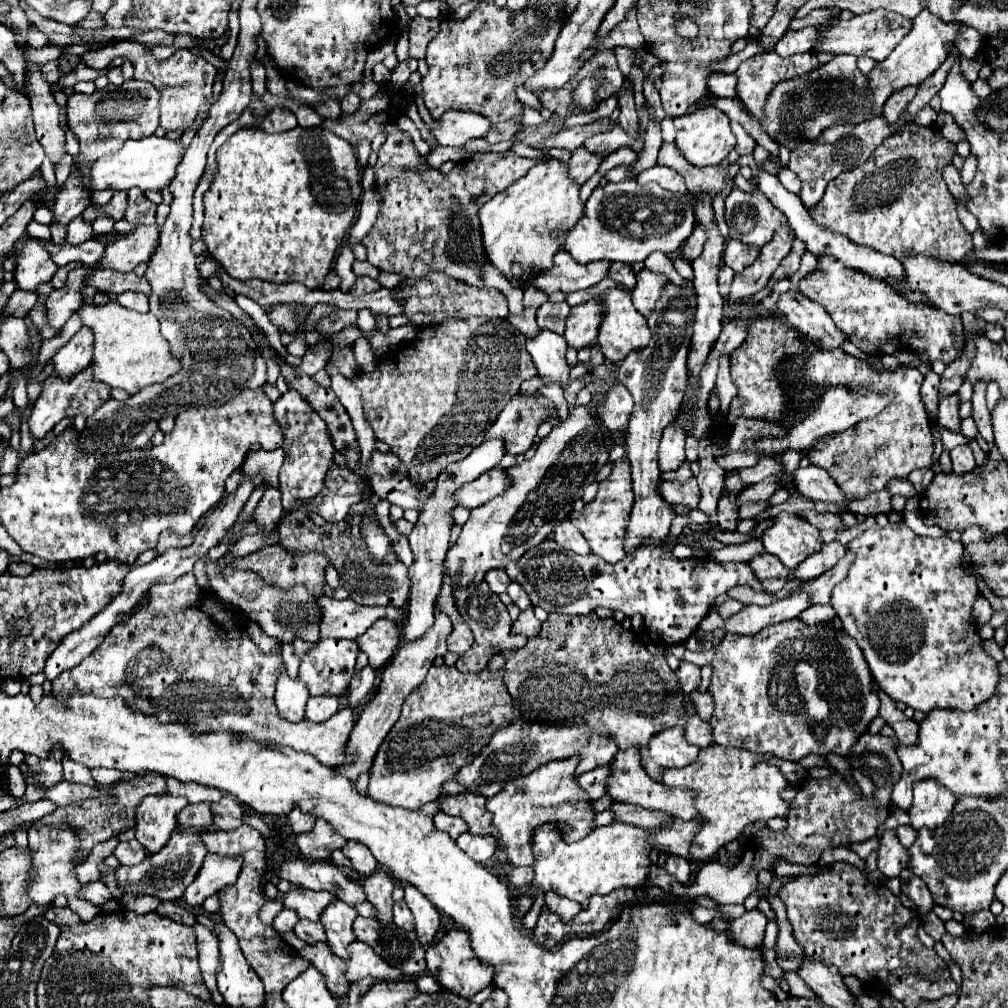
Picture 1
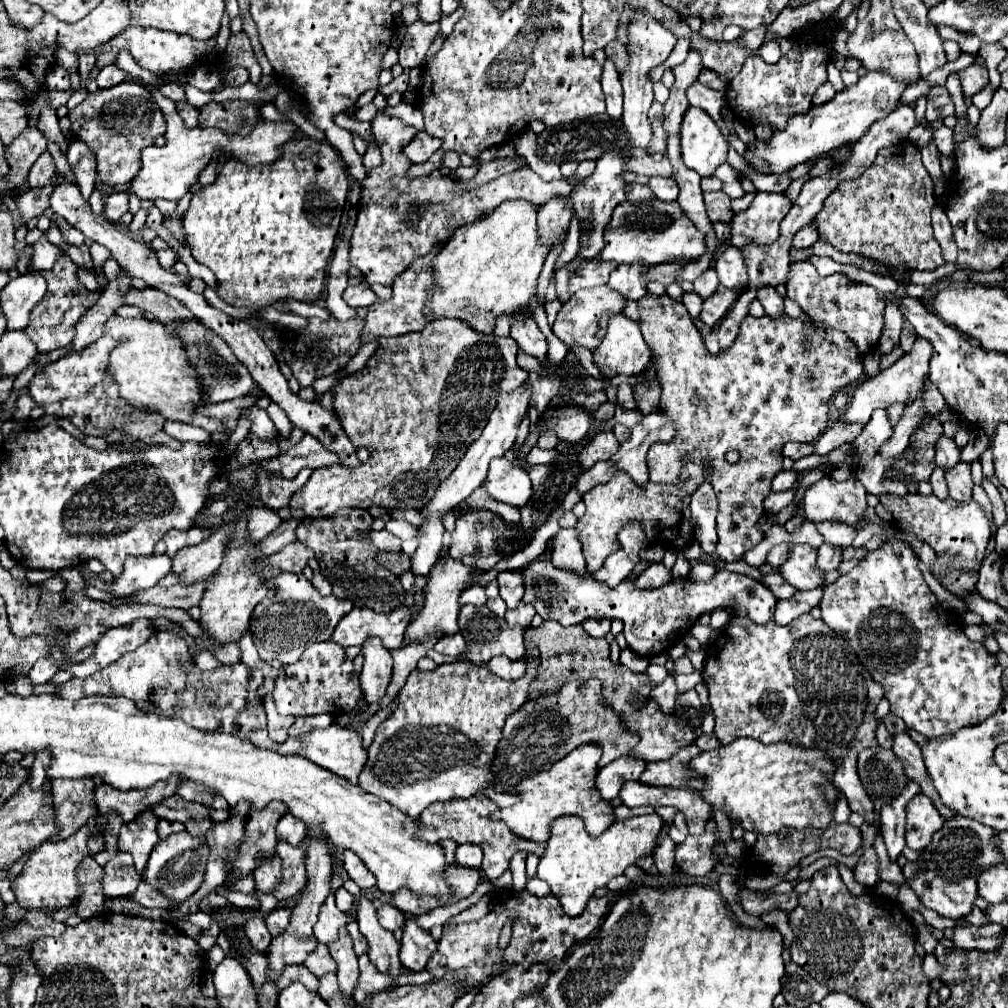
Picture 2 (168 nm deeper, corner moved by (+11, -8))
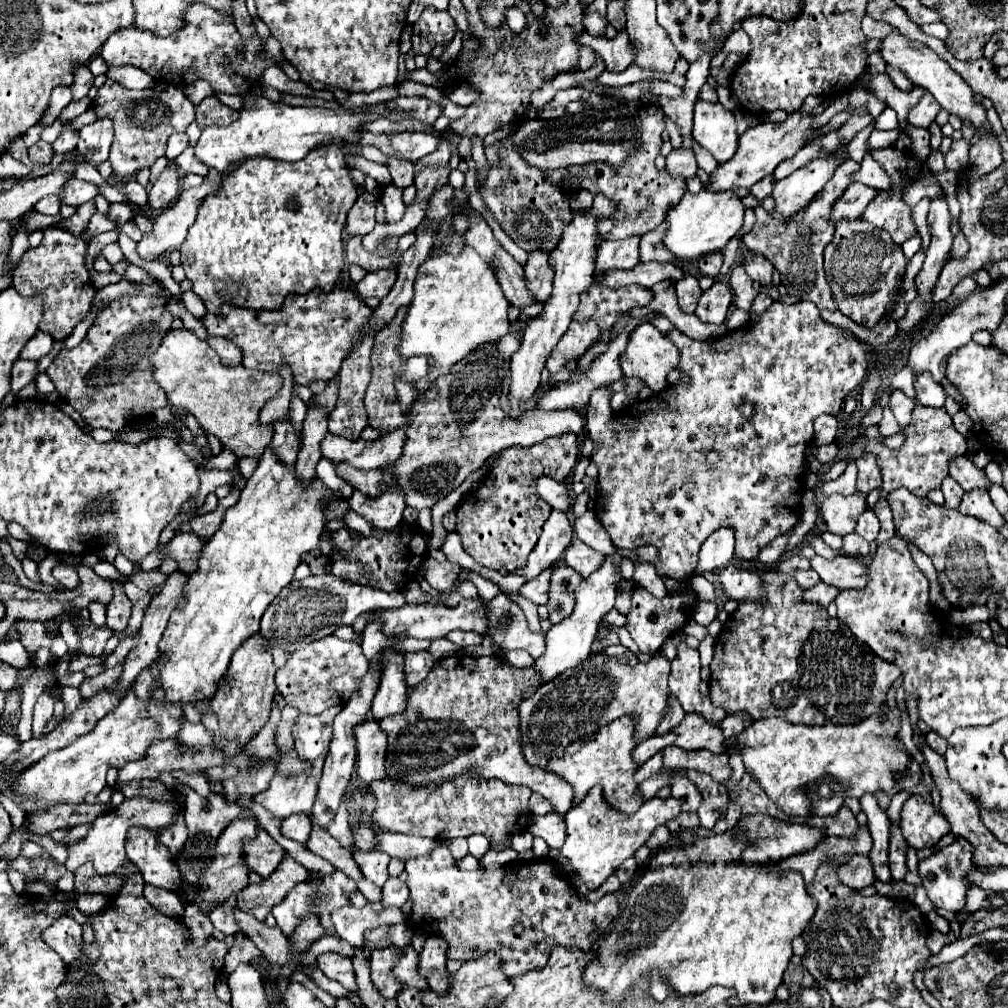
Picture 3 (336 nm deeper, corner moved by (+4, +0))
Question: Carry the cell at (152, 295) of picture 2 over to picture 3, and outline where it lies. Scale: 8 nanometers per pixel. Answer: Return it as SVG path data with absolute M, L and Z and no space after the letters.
M335 288L331 292L321 292L321 290L311 290L309 294L289 294L279 310L249 310L249 308L239 308L231 304L221 306L221 314L205 314L201 318L203 326L207 328L209 336L225 336L231 338L241 352L245 354L245 366L253 370L263 370L263 372L275 372L281 362L289 364L293 370L293 378L297 384L309 386L313 380L331 380L337 376L341 368L341 360L351 352L353 340L357 338L359 330L371 320L373 310L363 304L359 296L355 296L347 288Z

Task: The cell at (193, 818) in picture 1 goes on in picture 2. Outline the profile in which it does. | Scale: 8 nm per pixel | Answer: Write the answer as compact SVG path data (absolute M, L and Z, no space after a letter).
M158 820L158 836L160 840L168 838L170 832L182 832L184 830L184 824L180 822L170 822L170 820Z

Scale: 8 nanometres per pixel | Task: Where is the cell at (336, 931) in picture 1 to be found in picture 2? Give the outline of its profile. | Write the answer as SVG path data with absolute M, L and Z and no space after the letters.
M346 928L340 930L340 938L332 944L328 944L332 958L338 964L338 984L340 990L344 994L344 998L348 998L348 1002L352 1002L352 990L356 988L356 978L360 976L358 970L358 956L354 952L352 946L352 938L346 932Z

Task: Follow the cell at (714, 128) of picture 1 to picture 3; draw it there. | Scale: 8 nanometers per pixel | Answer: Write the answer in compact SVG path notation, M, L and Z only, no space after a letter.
M699 100L695 104L693 138L703 146L719 164L731 160L737 150L737 132L733 112L725 110L719 102Z

